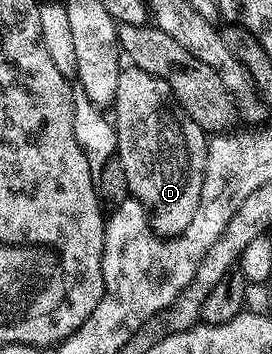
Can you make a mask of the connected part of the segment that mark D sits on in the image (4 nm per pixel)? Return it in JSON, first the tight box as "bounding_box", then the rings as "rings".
{"bounding_box":[112,67,208,237],"rings":[[[133,67],[123,68],[120,83],[116,83],[116,99],[112,106],[112,124],[117,130],[116,156],[124,167],[128,179],[130,197],[140,202],[150,218],[150,225],[160,237],[178,237],[192,223],[196,207],[200,203],[200,191],[206,174],[206,146],[208,134],[178,105],[168,83],[148,71]]]}

